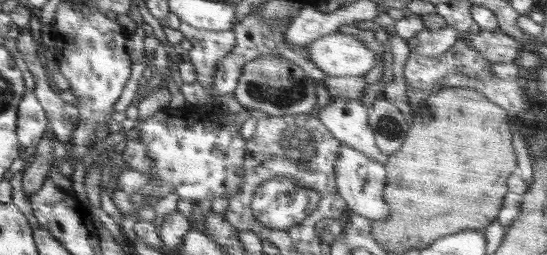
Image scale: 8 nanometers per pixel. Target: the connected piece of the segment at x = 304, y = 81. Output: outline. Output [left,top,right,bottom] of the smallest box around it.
[233,55,317,116]

